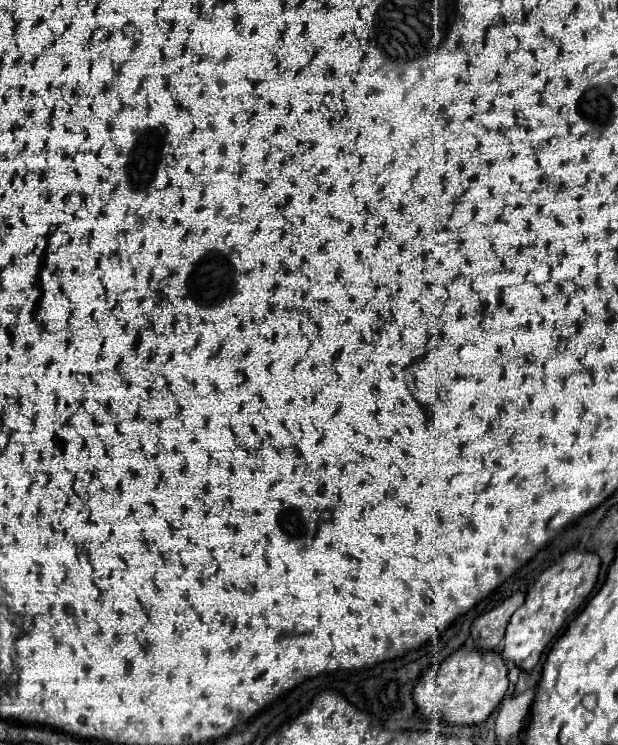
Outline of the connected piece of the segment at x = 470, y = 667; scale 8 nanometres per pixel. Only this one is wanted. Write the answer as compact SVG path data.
M460 647L446 657L440 669L428 671L414 687L414 703L428 719L443 720L454 725L472 725L486 721L498 707L508 689L506 663L498 651Z

